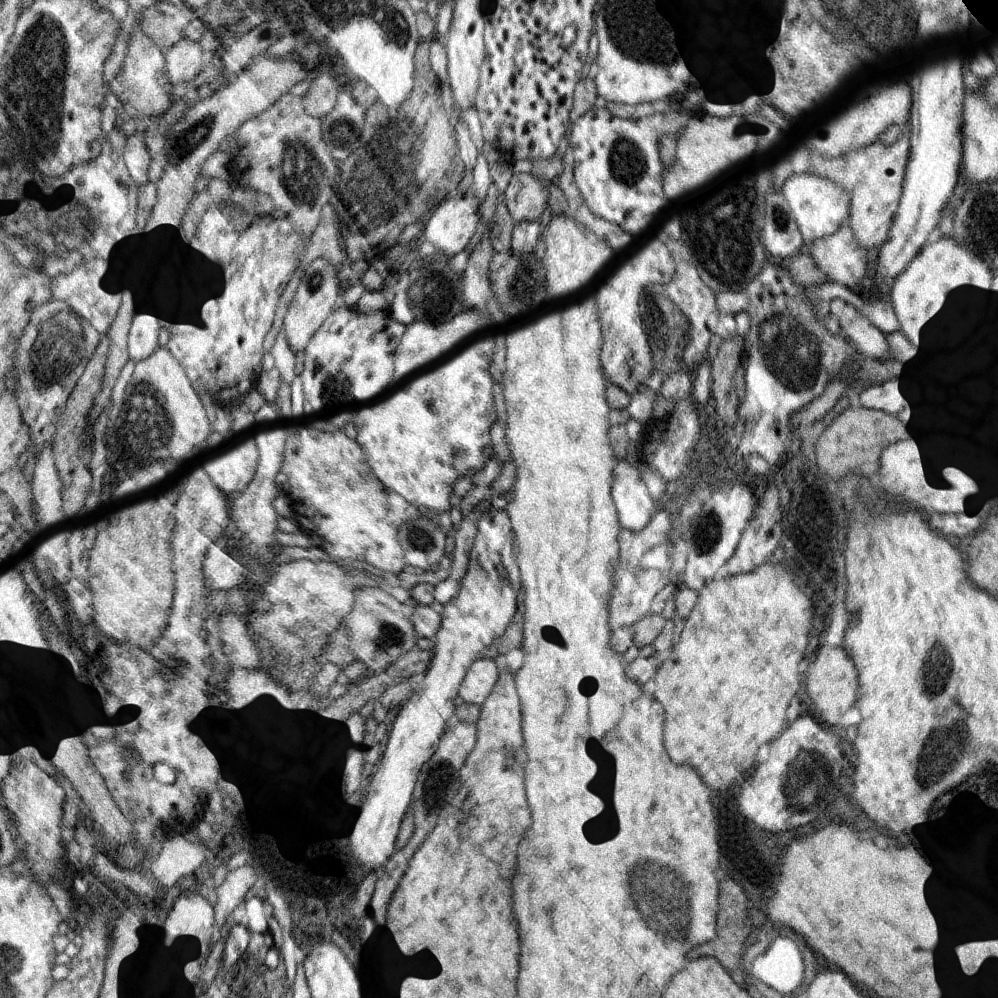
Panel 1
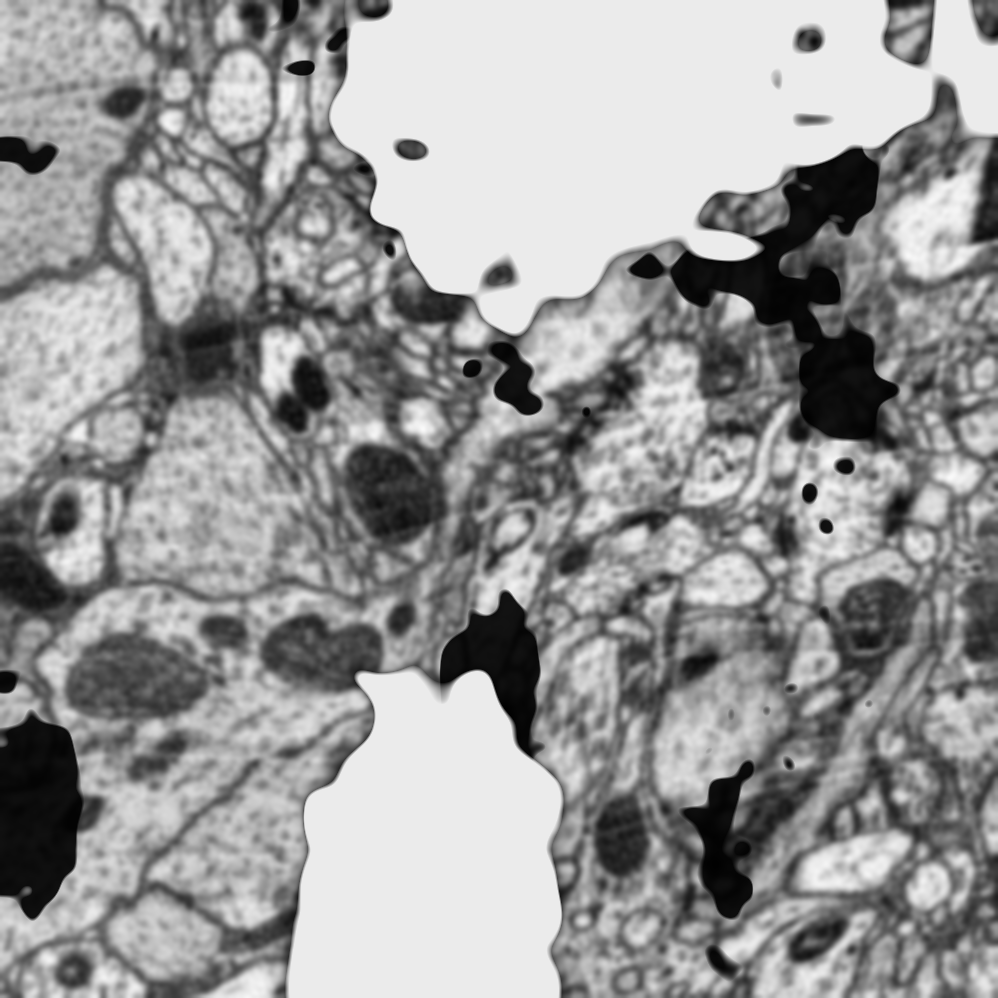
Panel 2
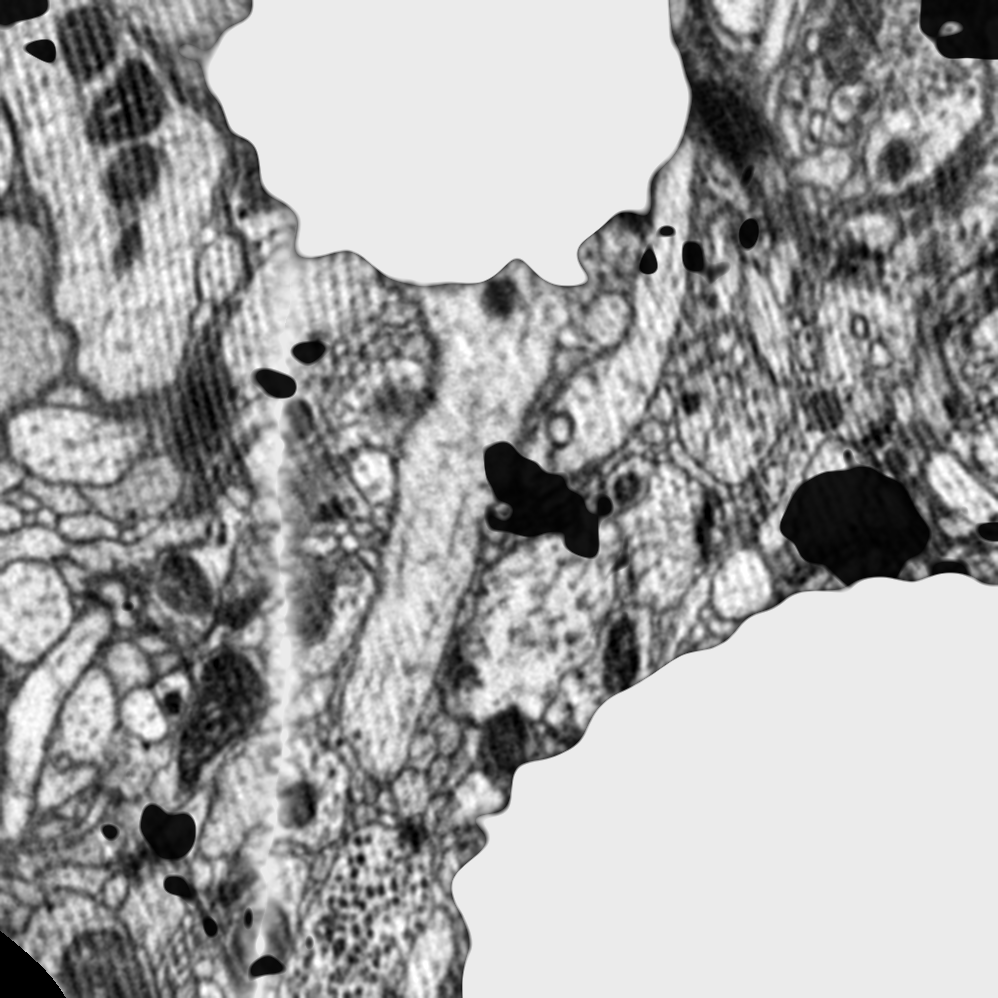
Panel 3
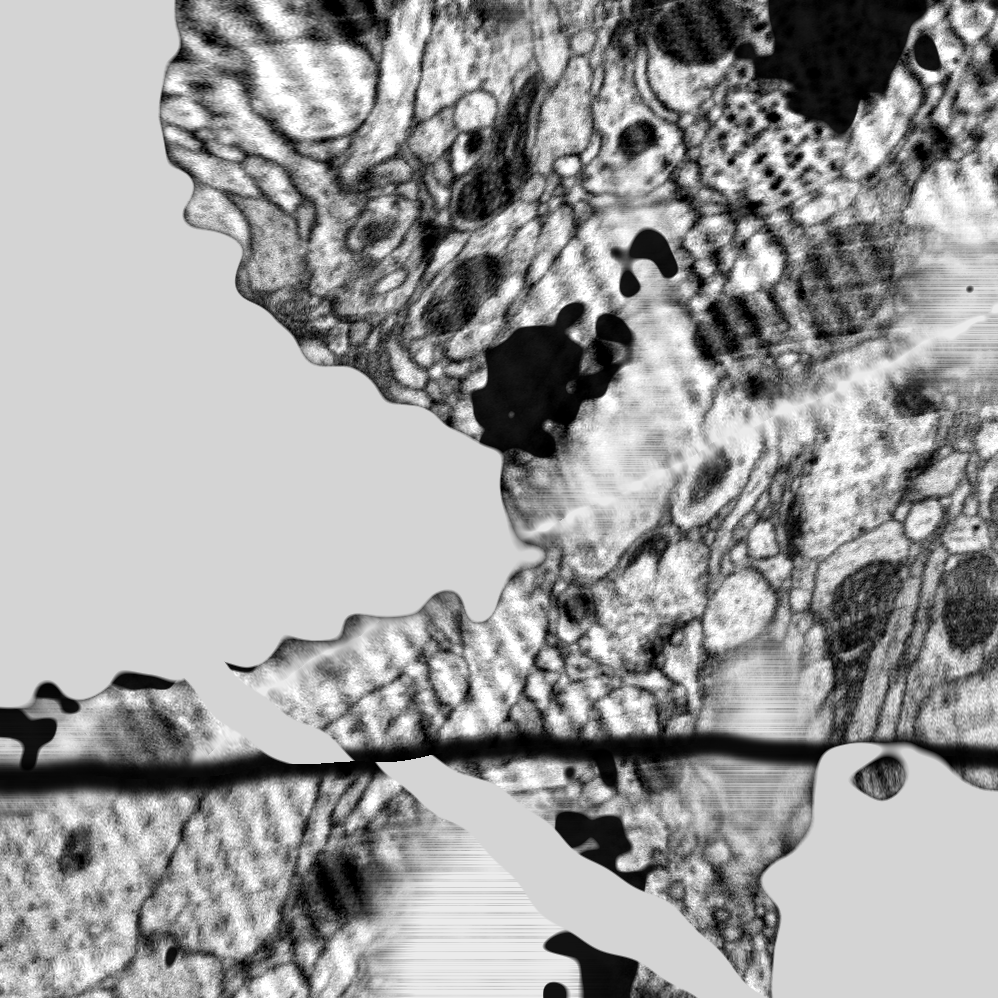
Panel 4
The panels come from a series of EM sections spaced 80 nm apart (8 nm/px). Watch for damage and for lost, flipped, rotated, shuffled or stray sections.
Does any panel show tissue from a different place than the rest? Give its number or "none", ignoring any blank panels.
none

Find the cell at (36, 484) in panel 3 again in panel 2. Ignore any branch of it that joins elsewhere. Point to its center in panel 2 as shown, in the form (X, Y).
(187, 184)

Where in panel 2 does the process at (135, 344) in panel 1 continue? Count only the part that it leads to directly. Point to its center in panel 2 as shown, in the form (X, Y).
(920, 539)

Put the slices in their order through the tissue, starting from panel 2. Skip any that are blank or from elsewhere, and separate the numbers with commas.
2, 4, 3, 1

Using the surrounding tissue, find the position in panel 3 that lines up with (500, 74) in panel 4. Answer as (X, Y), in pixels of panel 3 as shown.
(146, 765)

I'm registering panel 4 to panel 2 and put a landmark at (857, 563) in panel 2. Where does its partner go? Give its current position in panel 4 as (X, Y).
(859, 543)

